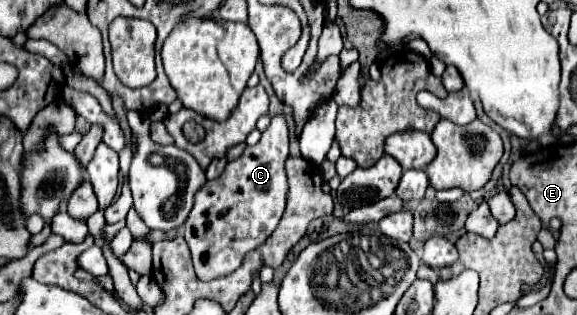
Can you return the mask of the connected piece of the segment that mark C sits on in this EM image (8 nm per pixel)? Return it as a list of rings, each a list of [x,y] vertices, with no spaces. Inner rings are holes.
[[[279,113],[271,119],[269,127],[261,133],[261,139],[253,147],[245,147],[243,155],[235,161],[229,161],[225,171],[213,179],[207,181],[205,187],[195,195],[195,205],[187,217],[187,223],[183,225],[185,241],[191,249],[193,267],[199,279],[211,281],[221,275],[229,275],[243,263],[245,253],[259,247],[277,227],[283,211],[285,211],[285,199],[287,199],[287,175],[285,175],[285,159],[289,155],[289,129],[285,117]]]

